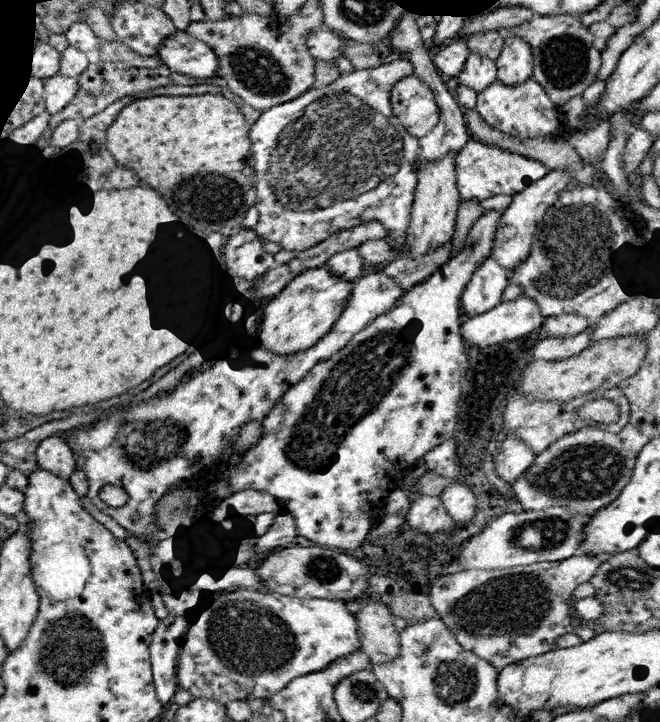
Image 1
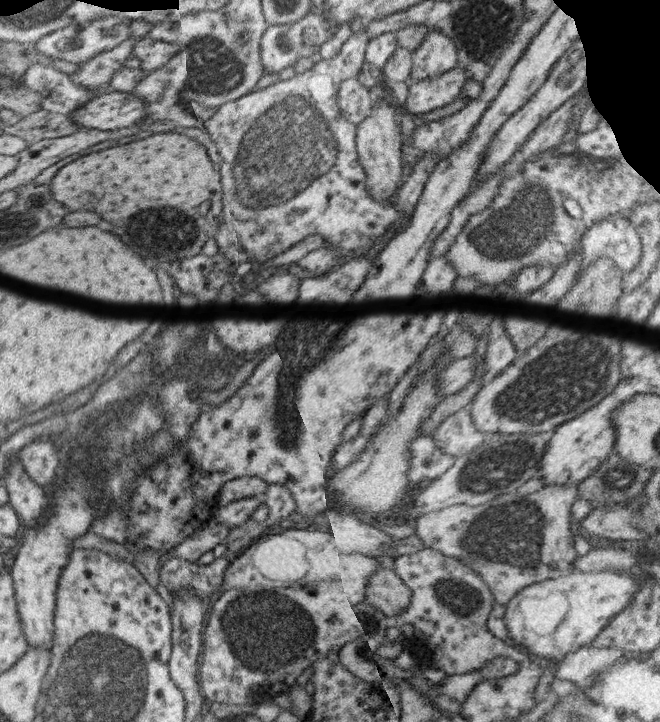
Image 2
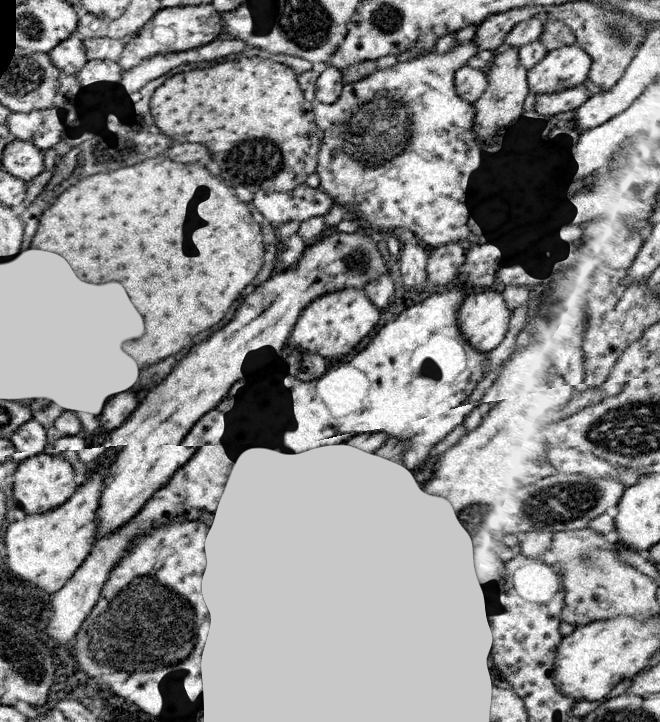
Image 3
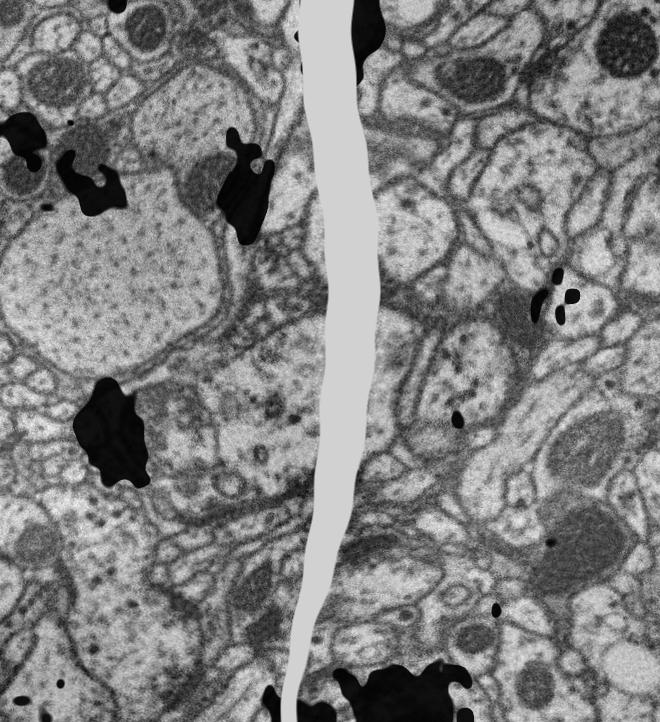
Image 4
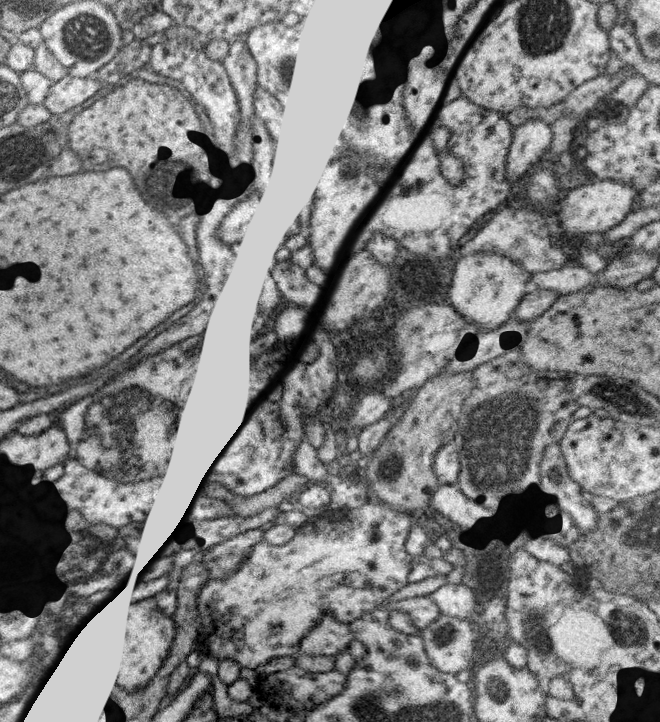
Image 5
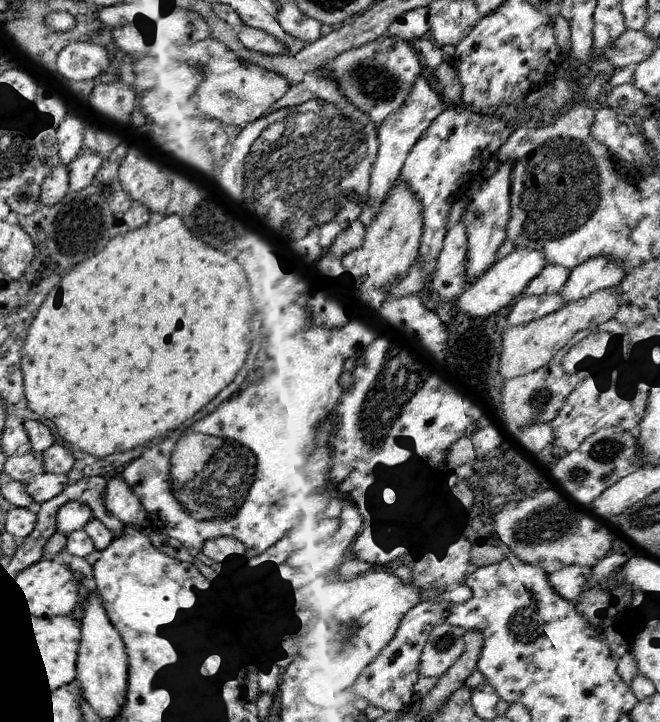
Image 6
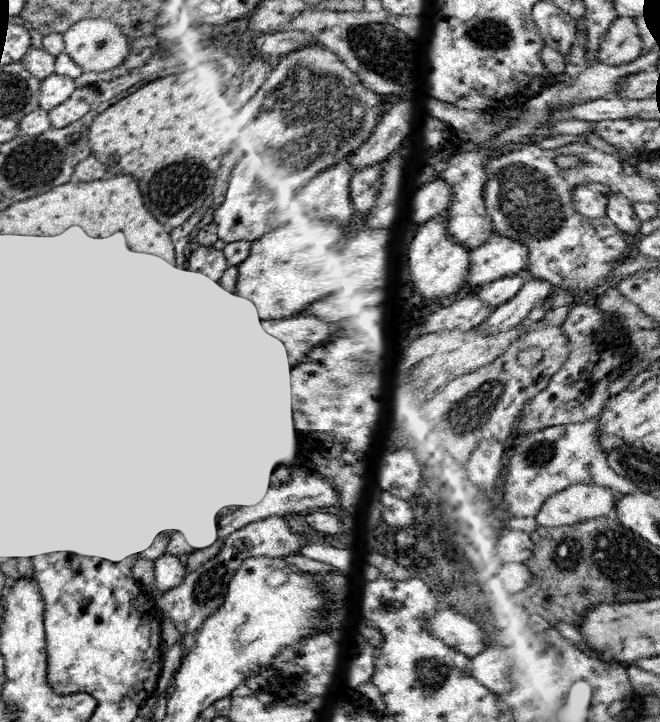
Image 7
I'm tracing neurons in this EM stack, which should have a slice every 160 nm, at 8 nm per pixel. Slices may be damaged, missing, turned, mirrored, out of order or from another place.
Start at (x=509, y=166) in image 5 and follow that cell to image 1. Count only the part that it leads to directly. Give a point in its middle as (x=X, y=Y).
(x=487, y=285)

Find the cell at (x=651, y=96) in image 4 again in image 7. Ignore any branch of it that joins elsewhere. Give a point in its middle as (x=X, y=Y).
(x=477, y=56)

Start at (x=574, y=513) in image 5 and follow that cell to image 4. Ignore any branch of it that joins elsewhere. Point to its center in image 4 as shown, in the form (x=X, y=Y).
(x=623, y=496)

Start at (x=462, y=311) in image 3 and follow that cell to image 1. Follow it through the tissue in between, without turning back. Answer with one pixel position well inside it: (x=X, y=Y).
(x=509, y=321)

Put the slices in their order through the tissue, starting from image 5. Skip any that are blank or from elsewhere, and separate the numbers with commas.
5, 4, 7, 6, 1, 2, 3

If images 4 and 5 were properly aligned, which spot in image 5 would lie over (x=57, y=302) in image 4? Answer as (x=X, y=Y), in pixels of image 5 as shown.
(x=7, y=301)

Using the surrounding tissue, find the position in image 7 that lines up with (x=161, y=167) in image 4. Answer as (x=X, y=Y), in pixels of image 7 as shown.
(x=119, y=179)

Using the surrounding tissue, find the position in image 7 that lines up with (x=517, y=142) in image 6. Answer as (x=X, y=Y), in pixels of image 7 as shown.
(x=477, y=144)

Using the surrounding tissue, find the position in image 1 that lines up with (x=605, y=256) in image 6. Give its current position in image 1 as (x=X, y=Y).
(x=614, y=322)

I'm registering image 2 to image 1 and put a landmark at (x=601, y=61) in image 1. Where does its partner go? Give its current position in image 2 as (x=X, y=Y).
(x=533, y=11)

